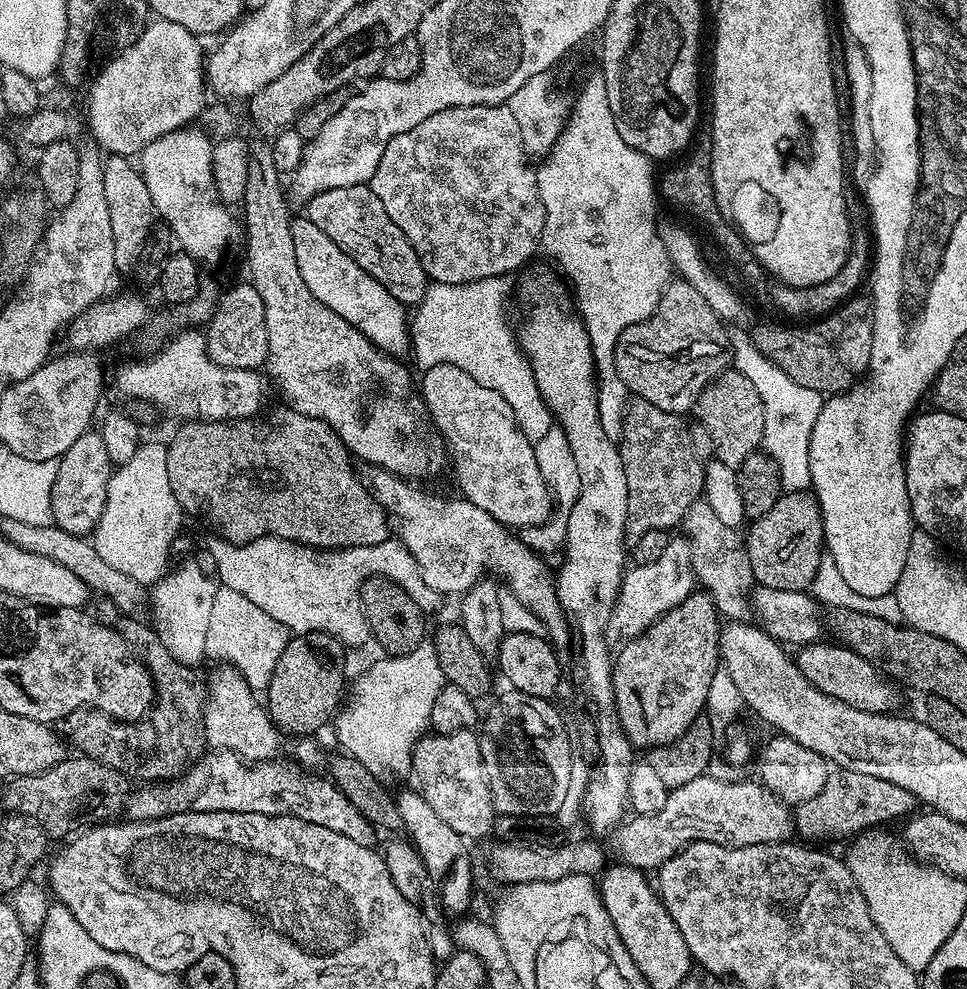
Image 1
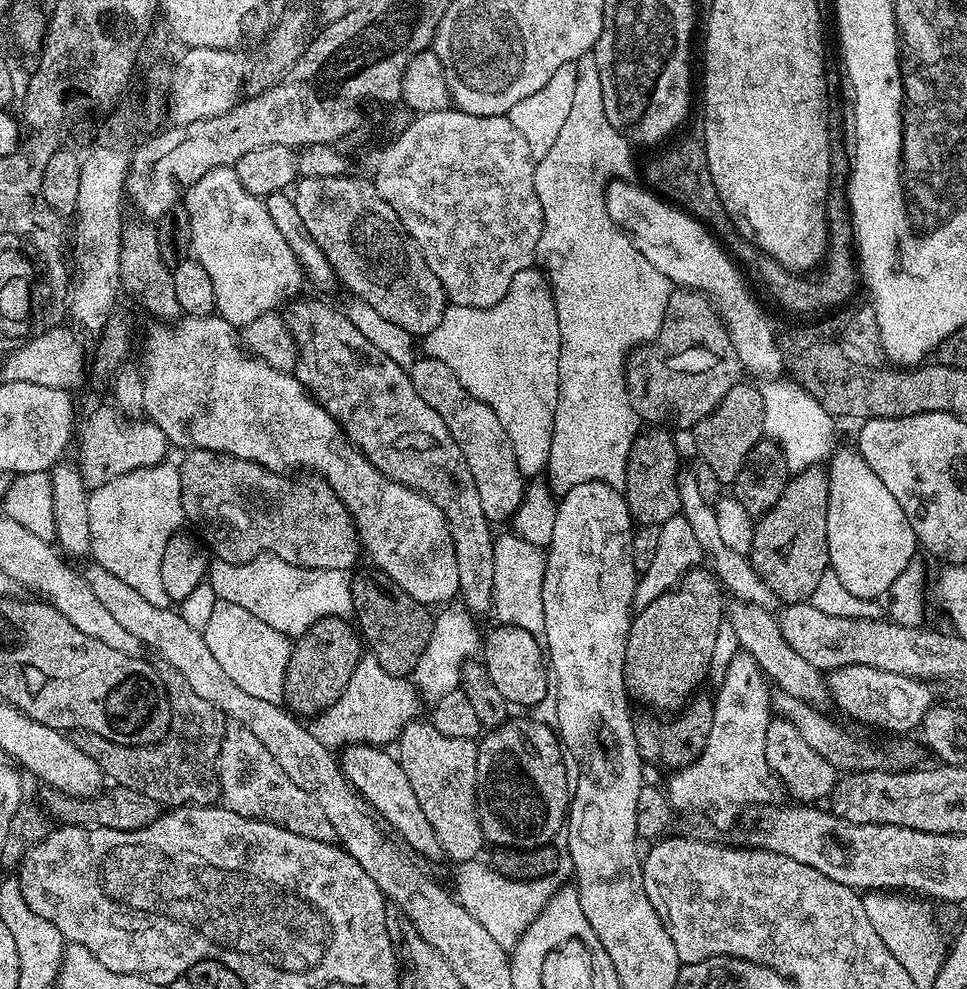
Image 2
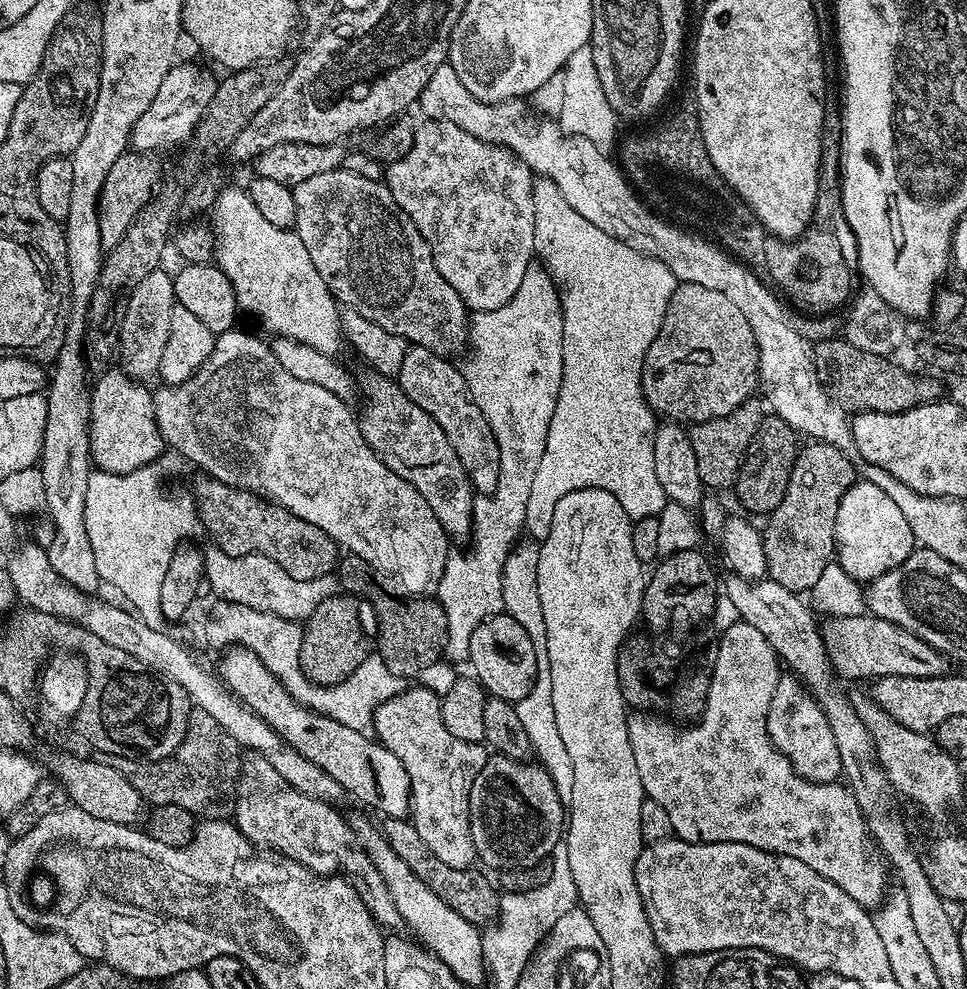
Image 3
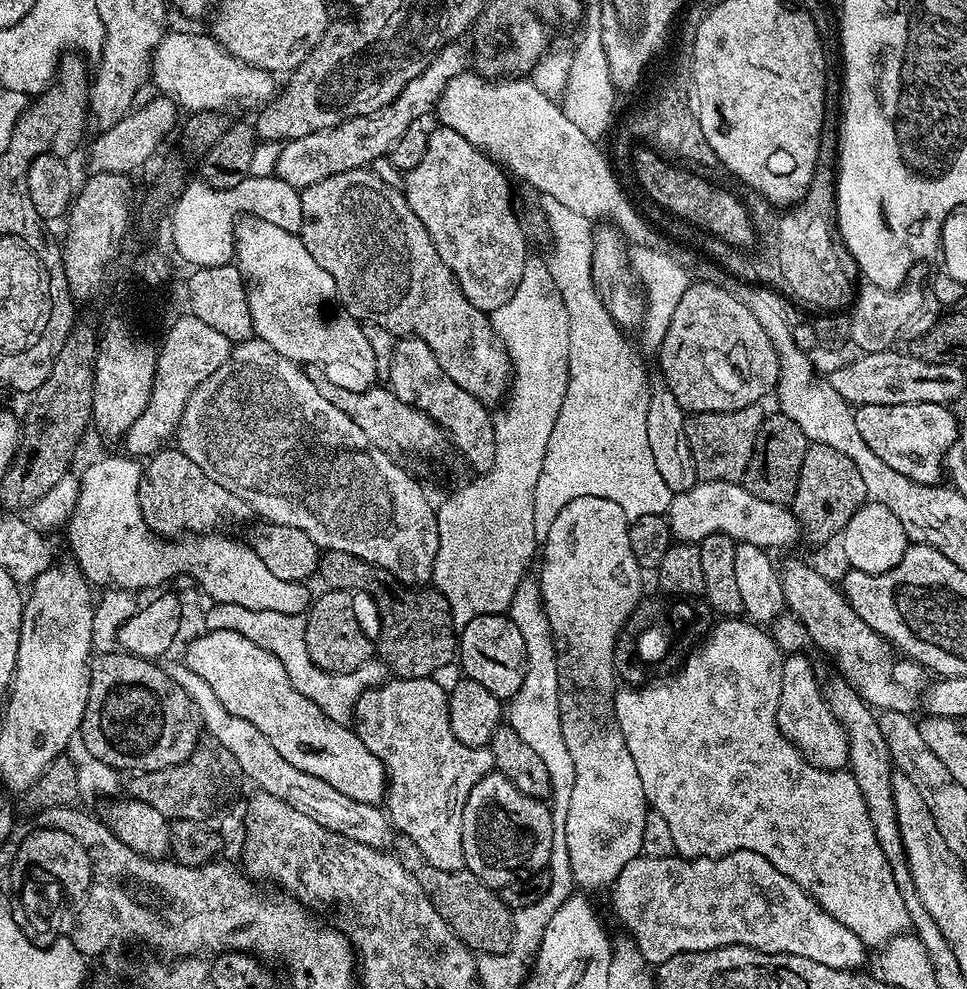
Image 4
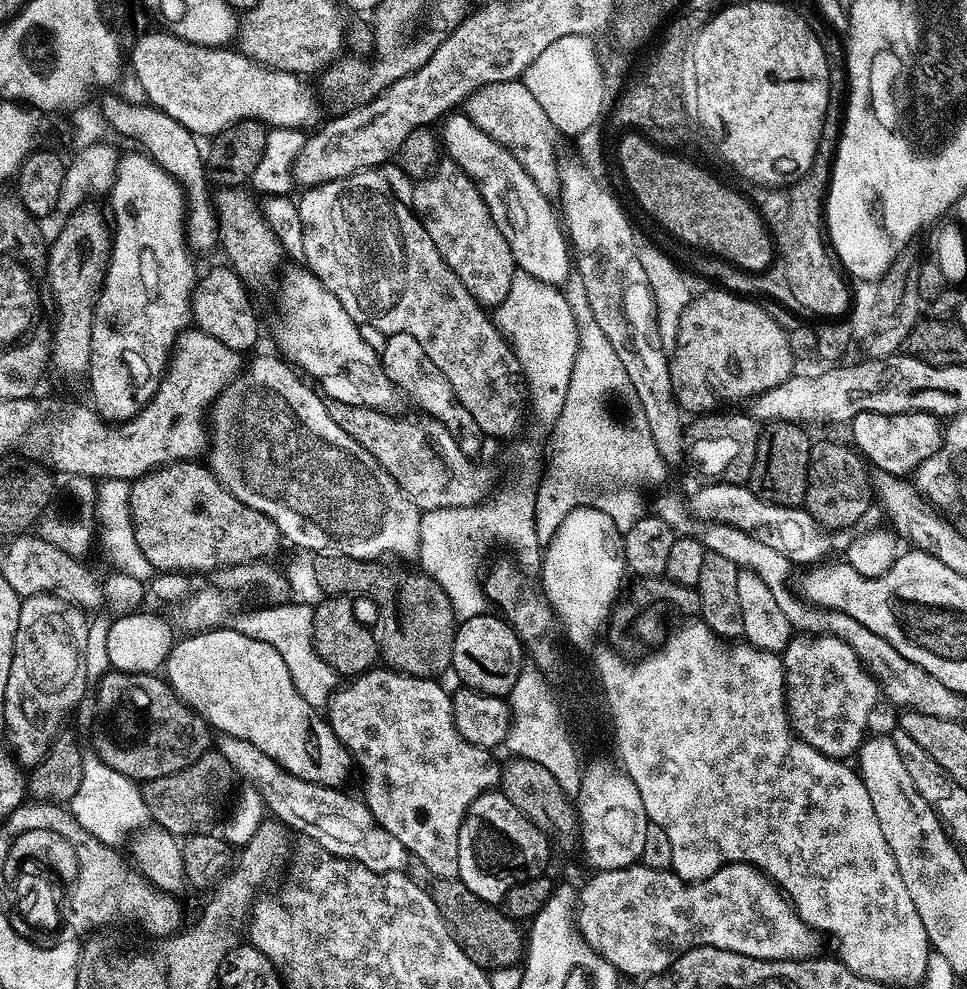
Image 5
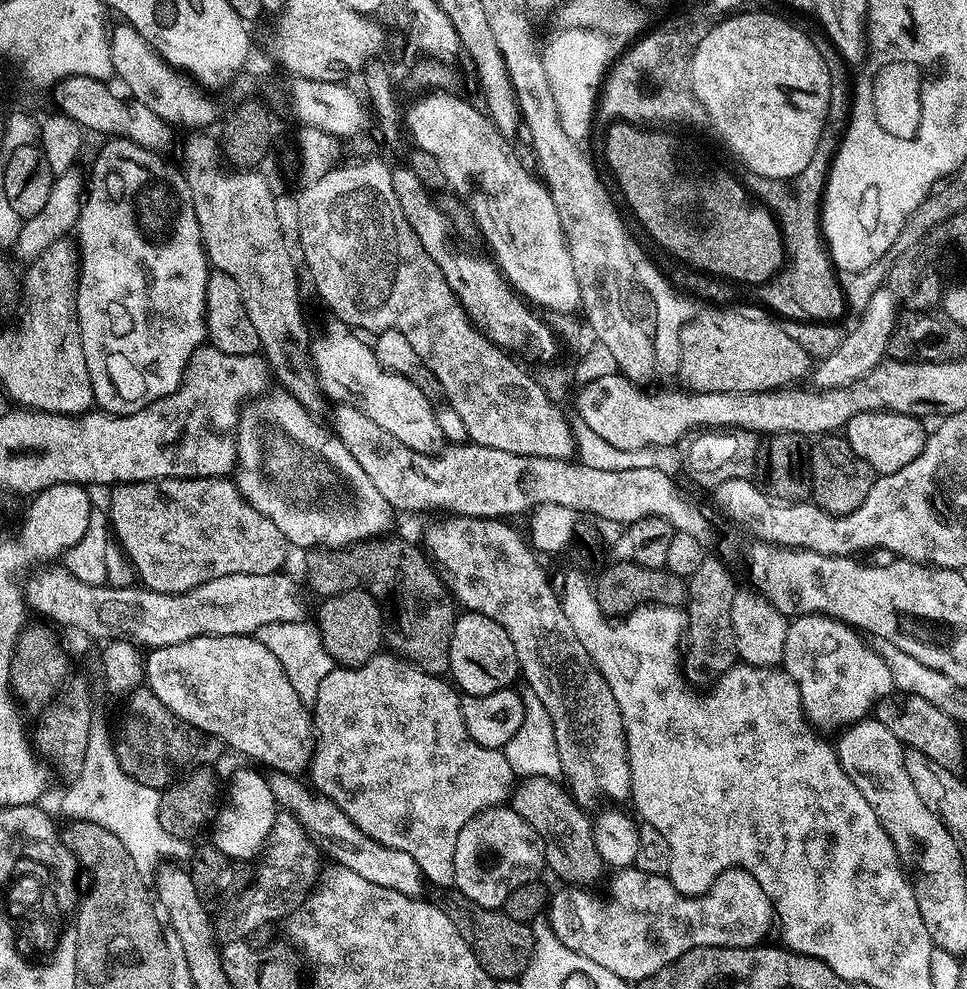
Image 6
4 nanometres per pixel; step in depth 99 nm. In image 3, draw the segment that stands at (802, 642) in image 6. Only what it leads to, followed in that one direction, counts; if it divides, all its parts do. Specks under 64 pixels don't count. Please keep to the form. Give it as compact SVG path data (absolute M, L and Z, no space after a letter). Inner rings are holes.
M781 675L778 690L774 690L774 698L770 698L766 730L770 734L772 745L787 758L790 766L794 766L798 774L802 774L802 778L815 784L835 784L841 779L842 759L838 754L838 745L826 714L820 708L819 702L814 700L791 675Z

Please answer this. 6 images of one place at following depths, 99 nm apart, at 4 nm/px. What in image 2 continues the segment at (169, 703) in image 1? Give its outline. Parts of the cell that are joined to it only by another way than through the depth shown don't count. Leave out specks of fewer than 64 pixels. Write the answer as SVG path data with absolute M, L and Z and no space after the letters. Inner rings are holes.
M162 658L155 661L155 666L160 672L162 682L166 686L168 697L170 698L170 706L172 707L172 727L168 737L165 740L158 741L157 744L132 748L129 744L110 742L93 732L77 731L74 739L78 750L82 750L82 754L87 754L89 758L94 758L94 762L98 762L98 766L109 781L115 782L122 788L138 790L138 794L146 794L148 797L154 798L154 802L158 802L165 809L215 805L221 799L218 761L220 747L224 741L224 733L226 731L226 717L213 704L206 702L206 698L199 696L190 687L190 682L186 682L186 678L182 678L182 674L178 674L176 668L171 668Z

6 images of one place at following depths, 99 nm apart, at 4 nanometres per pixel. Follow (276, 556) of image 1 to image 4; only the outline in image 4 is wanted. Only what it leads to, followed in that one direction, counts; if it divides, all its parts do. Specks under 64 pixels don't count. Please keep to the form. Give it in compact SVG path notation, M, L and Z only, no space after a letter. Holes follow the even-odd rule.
M188 534L181 539L184 560L189 560L188 574L202 586L213 603L296 615L308 610L312 593L305 583L278 578L251 549L240 548L234 541L216 535L220 534Z

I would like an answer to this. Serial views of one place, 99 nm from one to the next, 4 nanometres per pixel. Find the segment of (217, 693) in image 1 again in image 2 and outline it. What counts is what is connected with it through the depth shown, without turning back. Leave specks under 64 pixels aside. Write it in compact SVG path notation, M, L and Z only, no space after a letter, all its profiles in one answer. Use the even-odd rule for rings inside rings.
M241 726L232 727L224 733L218 761L223 807L232 808L234 814L244 814L251 820L265 820L267 816L272 816L270 823L282 826L294 834L315 840L335 841L334 826L330 826L330 818L322 814L322 806L318 806L318 802L314 802L306 790L294 786L294 782L286 778L282 766L274 762L274 754L270 754L270 750L266 750L266 746L250 730Z

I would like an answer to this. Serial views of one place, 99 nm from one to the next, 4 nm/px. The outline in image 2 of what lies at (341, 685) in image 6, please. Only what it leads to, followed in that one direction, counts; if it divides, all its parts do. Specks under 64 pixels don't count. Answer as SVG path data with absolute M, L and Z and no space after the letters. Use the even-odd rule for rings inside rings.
M417 718L400 731L399 744L398 759L402 770L406 770L410 786L414 786L414 795L422 805L426 822L430 822L434 834L438 834L443 853L453 862L477 859L481 855L479 852L486 848L476 809L477 741L446 738L446 734L427 719Z

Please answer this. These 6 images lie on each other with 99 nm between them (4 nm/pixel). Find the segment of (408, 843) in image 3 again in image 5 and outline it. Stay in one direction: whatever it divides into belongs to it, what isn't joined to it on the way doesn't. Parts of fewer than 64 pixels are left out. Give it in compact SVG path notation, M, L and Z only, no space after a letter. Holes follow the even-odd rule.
M433 879L431 903L442 914L456 940L473 962L485 970L517 967L526 955L526 936L521 925L511 920L495 904L487 904L478 894L466 890L460 879ZM521 928L521 932L520 932Z

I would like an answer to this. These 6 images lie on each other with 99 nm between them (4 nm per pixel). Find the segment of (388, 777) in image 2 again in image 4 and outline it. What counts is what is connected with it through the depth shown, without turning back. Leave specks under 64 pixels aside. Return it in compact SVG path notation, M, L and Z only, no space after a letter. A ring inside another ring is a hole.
M205 631L203 635L189 646L187 666L218 694L218 702L222 702L230 714L246 718L250 726L256 726L290 766L298 766L298 770L322 778L322 782L334 786L334 790L346 794L346 798L374 805L385 799L384 763L366 750L351 727L334 722L317 704L310 702L310 698L298 694L278 658L237 632Z

